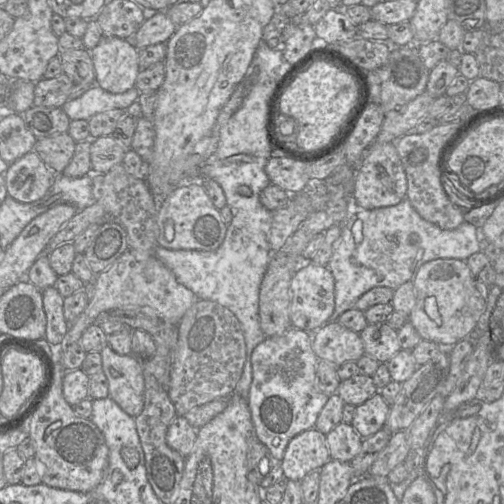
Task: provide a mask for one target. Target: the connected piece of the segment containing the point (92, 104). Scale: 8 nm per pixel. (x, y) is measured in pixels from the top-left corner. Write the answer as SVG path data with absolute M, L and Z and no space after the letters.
M94 84L82 96L68 100L61 107L70 120L89 120L97 113L111 109L127 110L139 97L134 87L124 93L113 94Z

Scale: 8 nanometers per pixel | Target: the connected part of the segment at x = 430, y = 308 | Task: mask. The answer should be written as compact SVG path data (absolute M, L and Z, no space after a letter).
M434 259L421 265L412 280L416 304L408 319L423 340L449 349L468 337L485 311L489 286L477 280L465 260Z

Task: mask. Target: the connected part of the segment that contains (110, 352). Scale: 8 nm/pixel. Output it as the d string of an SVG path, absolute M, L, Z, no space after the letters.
M108 344L101 350L102 370L109 383L109 396L123 411L137 417L144 406L143 361L132 354L117 354Z

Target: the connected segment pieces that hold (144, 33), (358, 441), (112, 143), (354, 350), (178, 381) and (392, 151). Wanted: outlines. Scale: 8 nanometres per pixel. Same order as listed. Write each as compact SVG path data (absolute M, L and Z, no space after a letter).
M165 11L151 12L147 14L131 41L137 49L155 44L166 44L176 32L177 27Z
M339 423L326 436L331 459L350 462L361 450L363 439L352 424Z
M112 136L92 139L90 147L91 172L105 173L122 162L127 148Z
M339 322L326 323L312 334L312 348L319 360L326 360L337 367L347 362L357 362L365 355L364 343L359 333Z
M198 300L194 303L178 323L178 341L170 372L168 394L177 416L235 393L245 360L244 334L236 316L215 301Z
M395 143L373 144L361 158L351 184L351 201L355 209L374 209L399 204L406 198L407 178Z

